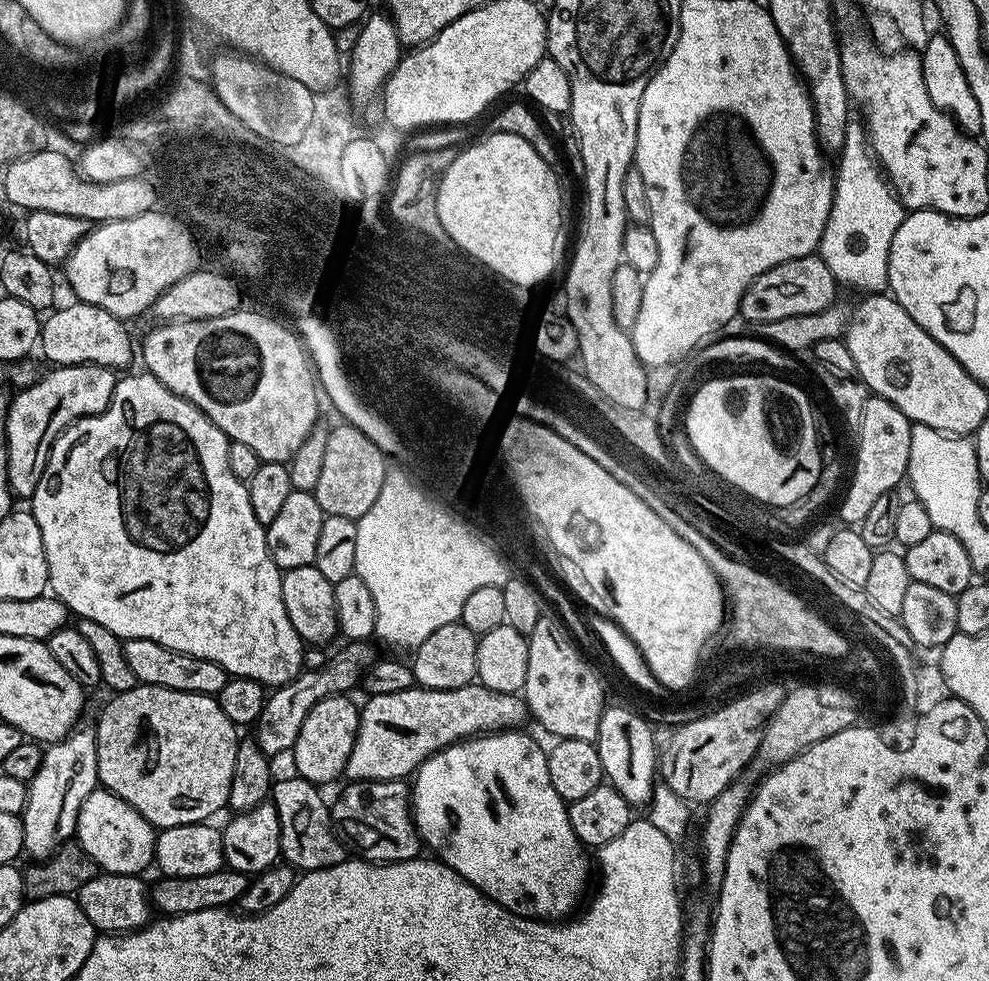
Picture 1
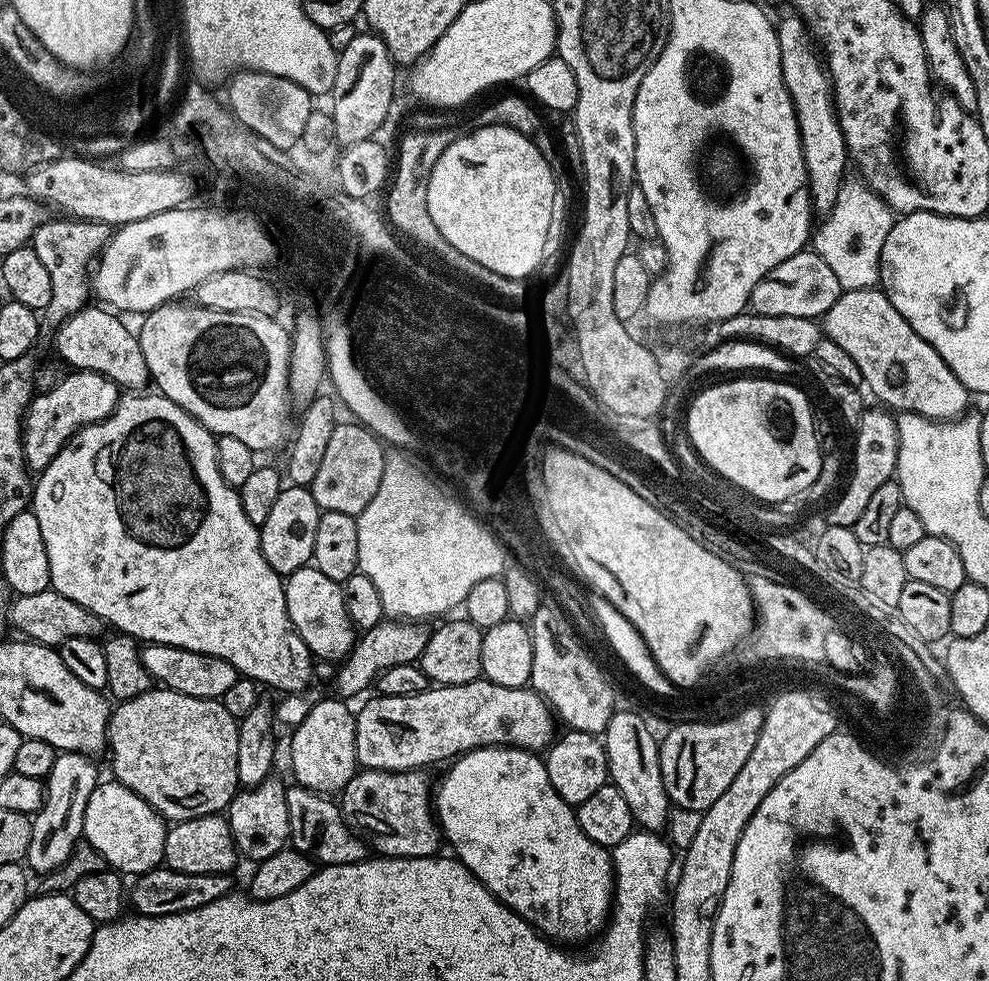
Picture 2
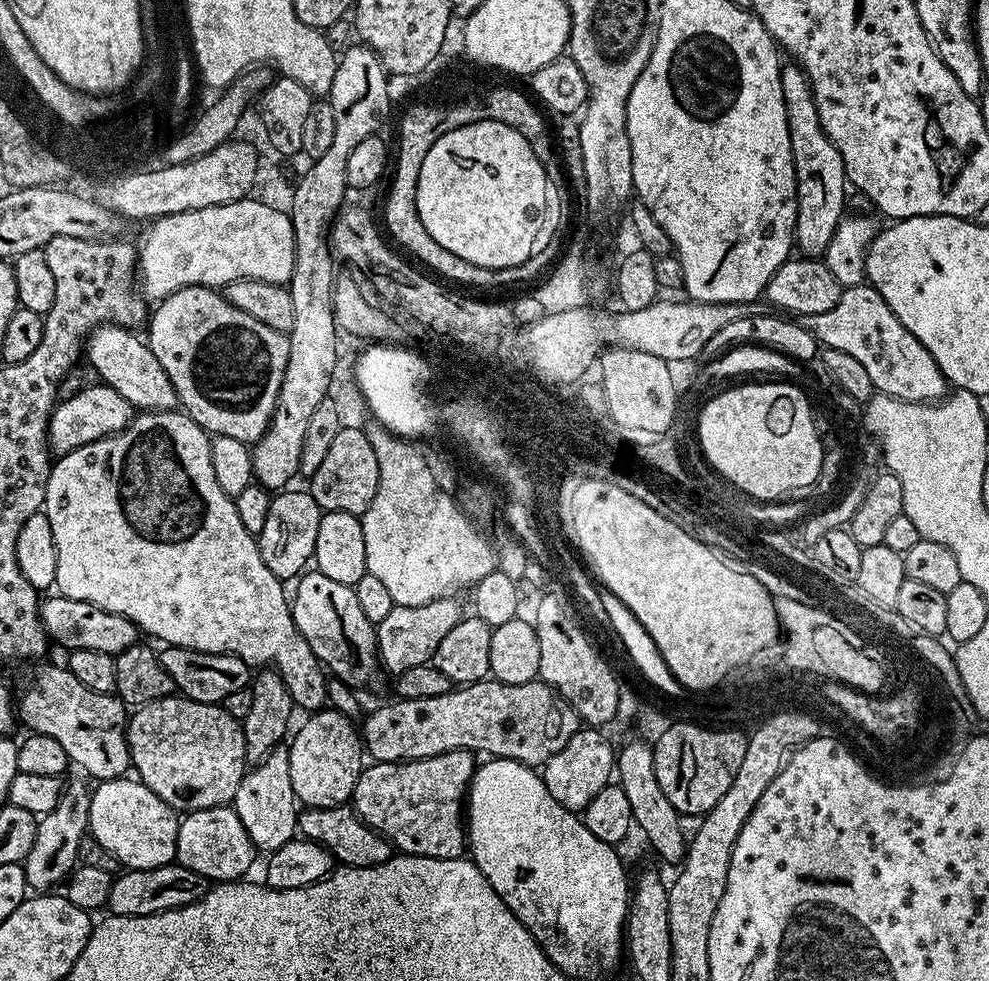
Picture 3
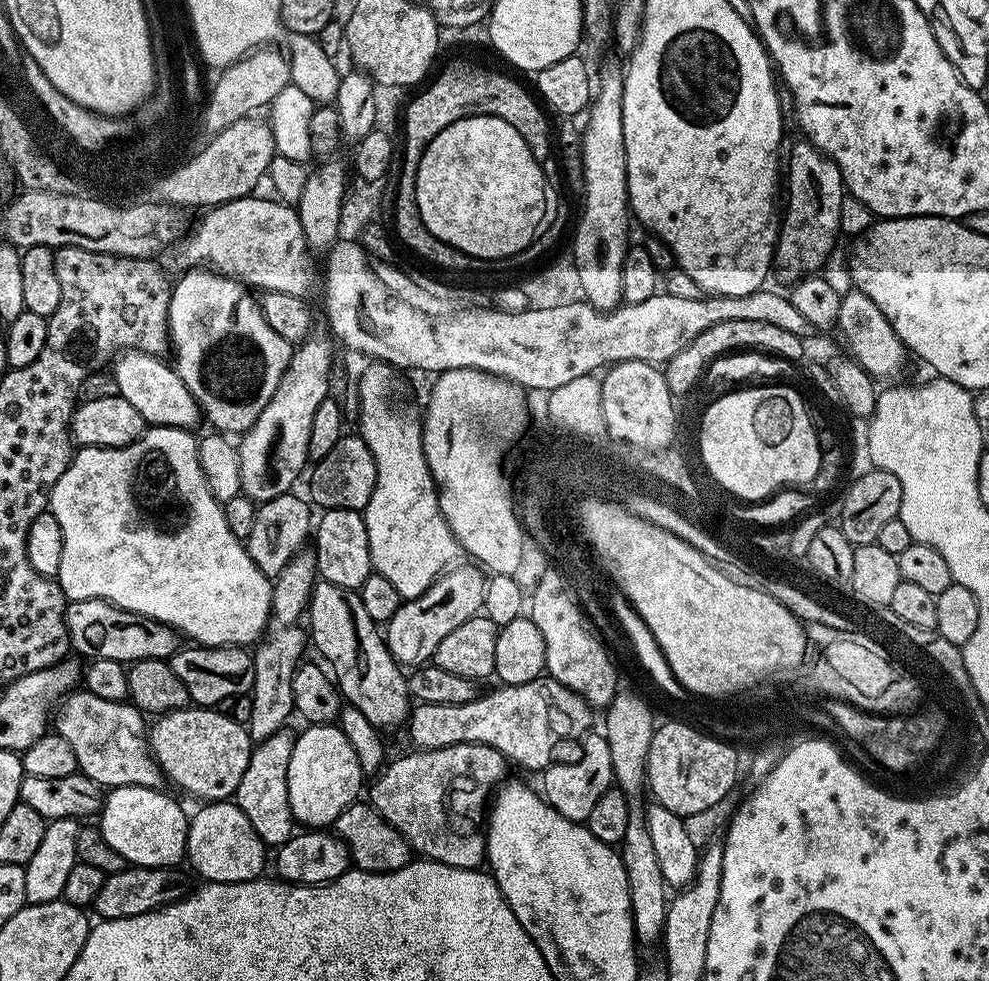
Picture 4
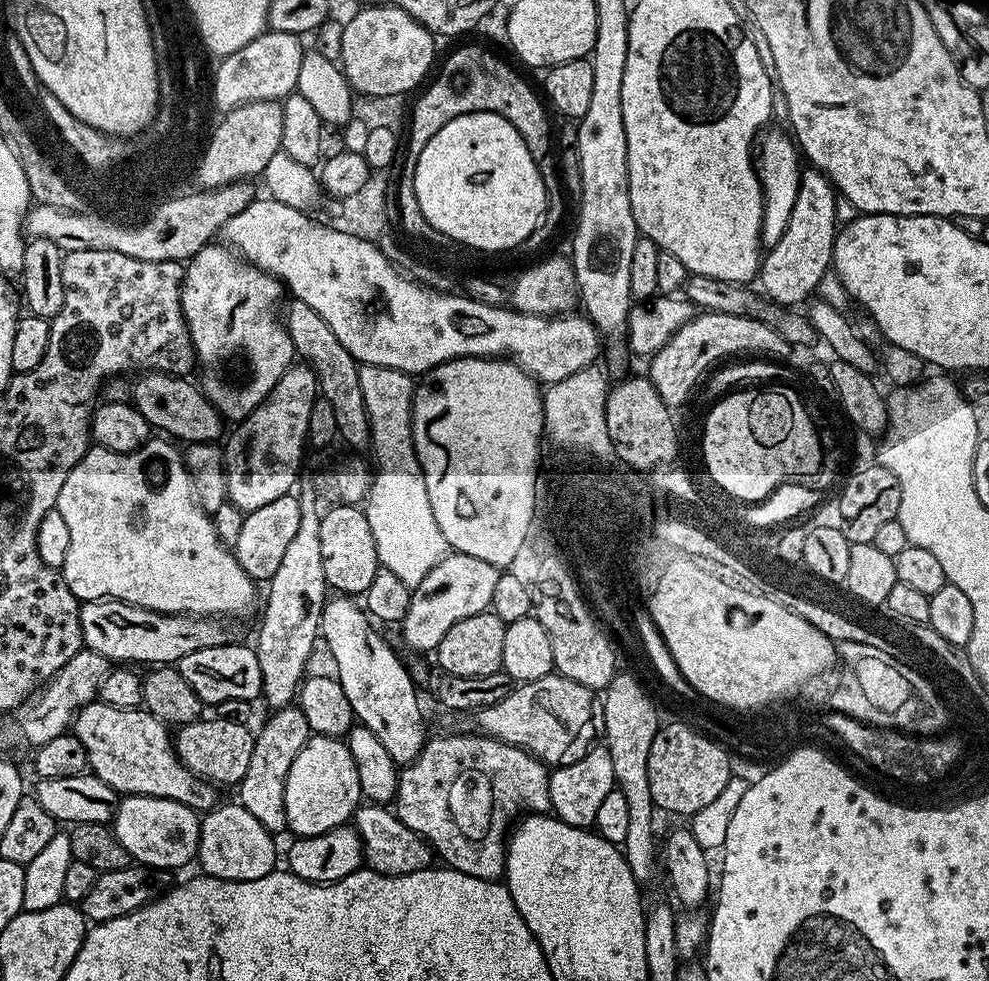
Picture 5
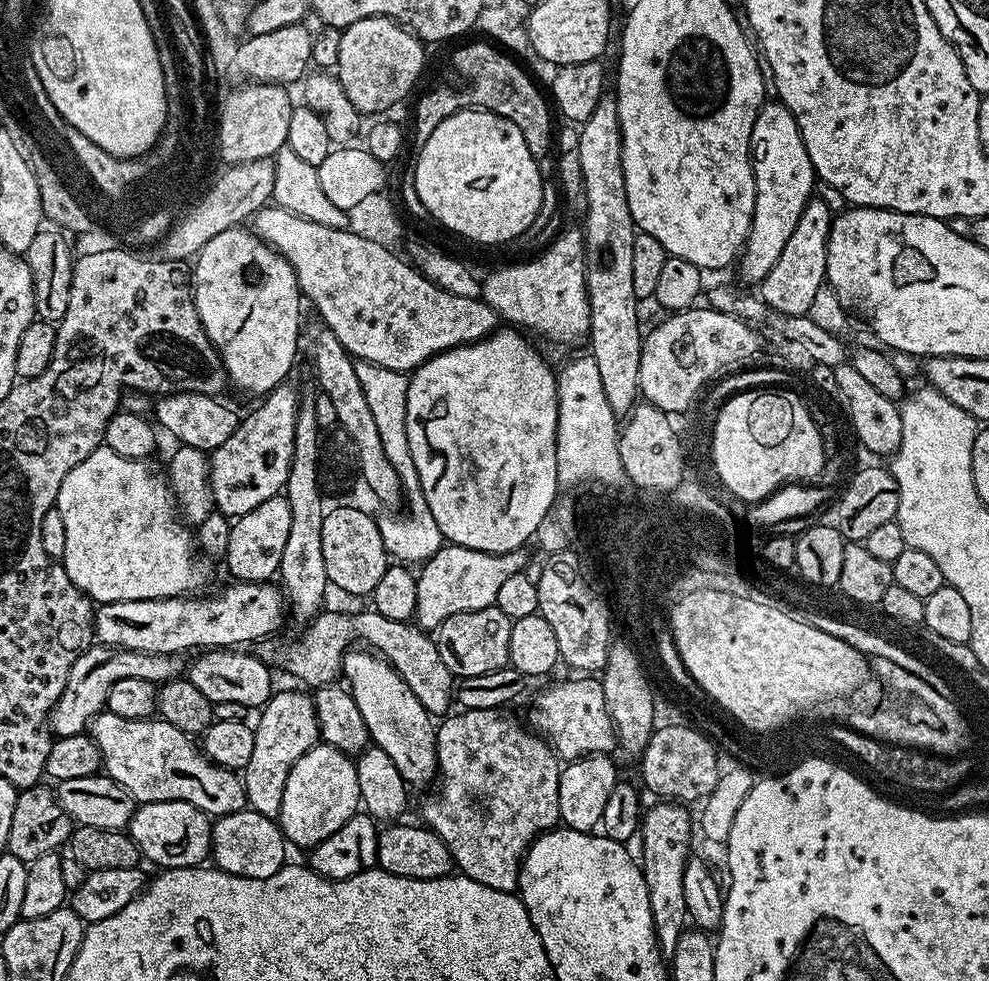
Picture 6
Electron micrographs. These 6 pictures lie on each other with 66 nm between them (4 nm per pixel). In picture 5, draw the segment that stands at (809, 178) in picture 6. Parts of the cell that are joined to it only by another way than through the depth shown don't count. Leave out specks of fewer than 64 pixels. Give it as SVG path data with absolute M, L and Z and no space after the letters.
M768 126L757 135L754 141L754 163L756 177L760 179L760 189L764 195L764 213L762 214L762 230L760 239L771 246L782 238L786 230L786 222L790 222L790 213L794 210L794 202L798 199L798 186L802 171L802 153L796 147L795 139L787 131Z

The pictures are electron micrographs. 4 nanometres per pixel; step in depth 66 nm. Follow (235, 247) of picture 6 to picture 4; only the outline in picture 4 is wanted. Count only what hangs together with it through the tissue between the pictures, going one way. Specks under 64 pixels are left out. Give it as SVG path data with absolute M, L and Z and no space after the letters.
M188 270L181 276L184 277L180 281L177 279L173 283L172 297L168 307L168 338L171 355L176 355L176 360L174 359L175 370L182 378L186 390L190 390L190 394L194 394L203 419L205 421L209 420L216 427L213 429L217 433L233 434L232 432L236 432L235 434L242 434L246 430L250 430L250 426L254 426L254 422L258 422L258 414L262 414L262 410L266 410L266 402L270 402L274 390L278 390L278 382L282 378L282 374L287 370L292 357L293 345L286 338L282 338L282 334L274 334L274 330L270 330L270 322L266 322L257 297L255 295L251 296L253 293L250 291L249 285L233 280L230 276L221 276L219 272L211 270Z

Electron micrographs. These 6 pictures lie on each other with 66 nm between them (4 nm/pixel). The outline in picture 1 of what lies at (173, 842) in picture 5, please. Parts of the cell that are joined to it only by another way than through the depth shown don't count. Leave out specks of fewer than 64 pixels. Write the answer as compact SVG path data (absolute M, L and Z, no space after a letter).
M98 786L78 810L74 839L82 846L82 850L86 850L86 854L90 854L100 872L135 876L143 873L147 864L153 863L156 855L156 834L157 829L146 818L142 818L142 814L138 814L134 806L118 798L118 794Z

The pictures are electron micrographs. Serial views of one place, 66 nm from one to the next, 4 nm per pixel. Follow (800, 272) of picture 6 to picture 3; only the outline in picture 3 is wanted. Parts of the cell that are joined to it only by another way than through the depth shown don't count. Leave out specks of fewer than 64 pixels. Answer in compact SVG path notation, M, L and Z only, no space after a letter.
M788 62L781 67L780 81L784 91L786 118L790 130L790 146L794 154L796 171L796 234L795 247L804 258L823 257L830 246L830 238L838 230L840 221L846 215L844 209L844 188L846 177L842 154L834 142L820 129L816 117L816 99L812 97L812 85L808 82L803 68Z

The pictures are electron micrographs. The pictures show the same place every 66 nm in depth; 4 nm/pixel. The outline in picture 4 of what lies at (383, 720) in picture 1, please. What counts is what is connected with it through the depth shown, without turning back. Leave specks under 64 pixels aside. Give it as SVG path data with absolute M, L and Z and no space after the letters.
M548 678L543 682L531 680L529 684L496 686L493 692L485 691L465 703L417 703L409 711L406 729L417 749L481 744L498 750L513 765L521 764L539 773L551 764L579 758L584 737L593 731L592 715L591 704L558 681Z

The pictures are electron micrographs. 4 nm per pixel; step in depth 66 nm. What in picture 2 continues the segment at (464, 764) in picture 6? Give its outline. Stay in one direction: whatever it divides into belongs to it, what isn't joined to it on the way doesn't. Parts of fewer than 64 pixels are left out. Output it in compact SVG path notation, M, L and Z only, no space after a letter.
M365 768L346 782L338 796L340 812L353 832L373 836L373 853L384 858L411 858L435 856L441 851L442 833L434 815L434 784L428 781L428 774L424 770L387 772Z

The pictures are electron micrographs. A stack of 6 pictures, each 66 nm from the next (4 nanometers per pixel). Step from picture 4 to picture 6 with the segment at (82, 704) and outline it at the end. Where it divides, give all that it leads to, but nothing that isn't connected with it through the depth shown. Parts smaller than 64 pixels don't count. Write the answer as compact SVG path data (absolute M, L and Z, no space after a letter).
M105 710L91 720L90 735L100 751L103 771L113 782L125 788L140 804L167 800L190 802L190 806L202 810L209 818L245 811L248 799L243 775L239 771L223 768L222 765L209 760L197 745L196 748L192 745L194 740L191 735L178 730L164 719L131 720Z

